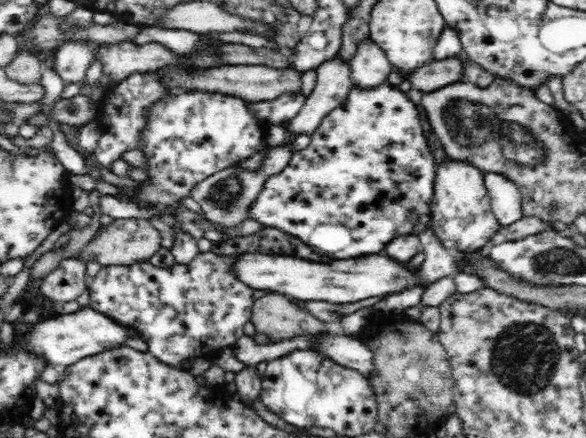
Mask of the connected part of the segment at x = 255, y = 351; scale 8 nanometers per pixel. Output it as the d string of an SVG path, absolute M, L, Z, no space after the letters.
M246 334L235 344L234 357L244 365L256 365L262 361L273 361L296 349L305 350L311 347L312 336L301 335L289 340L282 340L276 345L255 345L252 334Z

